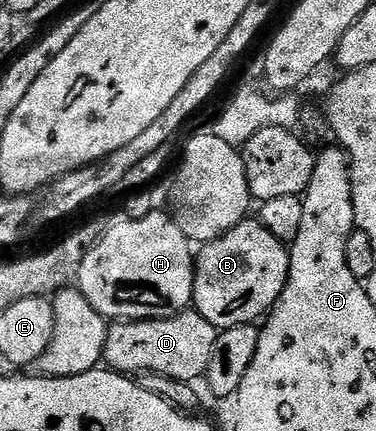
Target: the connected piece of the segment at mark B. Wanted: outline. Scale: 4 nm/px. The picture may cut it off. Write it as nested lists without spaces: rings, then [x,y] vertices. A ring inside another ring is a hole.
[[[258,220],[240,222],[234,228],[230,228],[230,232],[199,247],[194,258],[196,275],[192,306],[203,318],[210,320],[210,324],[214,324],[217,331],[259,323],[282,296],[282,288],[286,288],[290,272],[289,253],[289,247],[280,242],[278,236],[271,234]]]

